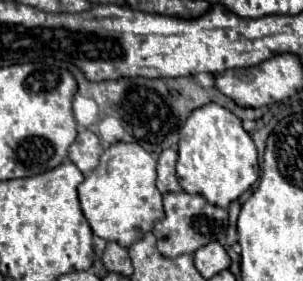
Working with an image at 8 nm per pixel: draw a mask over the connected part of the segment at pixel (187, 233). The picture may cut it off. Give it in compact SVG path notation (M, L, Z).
M186 192L164 194L164 210L166 218L156 222L154 234L158 238L158 250L162 256L174 258L180 254L194 254L204 244L216 240L228 228L228 210L220 206L212 206L202 196L192 196Z

